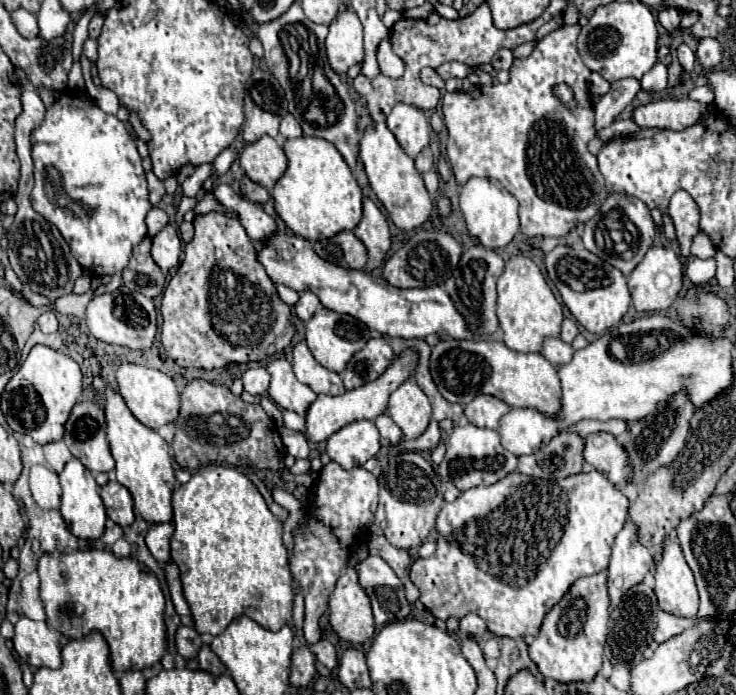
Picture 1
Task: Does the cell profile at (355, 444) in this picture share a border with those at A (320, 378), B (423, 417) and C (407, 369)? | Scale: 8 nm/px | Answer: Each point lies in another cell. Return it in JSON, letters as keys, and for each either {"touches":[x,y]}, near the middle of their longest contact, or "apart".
{"A":"apart","B":"apart","C":{"touches":[347,424]}}

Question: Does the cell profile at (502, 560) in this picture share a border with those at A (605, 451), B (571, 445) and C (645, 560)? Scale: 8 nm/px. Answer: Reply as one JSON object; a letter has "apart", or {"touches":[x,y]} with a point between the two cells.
{"A":{"touches":[607,478]},"B":{"touches":[545,478]},"C":{"touches":[613,544]}}

